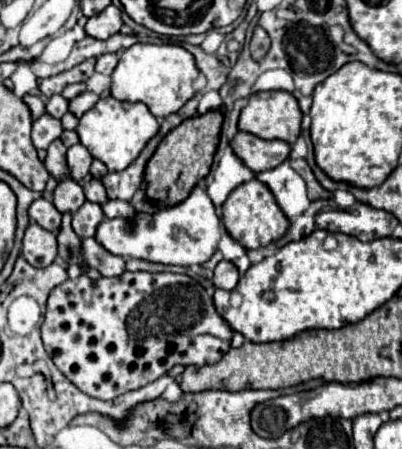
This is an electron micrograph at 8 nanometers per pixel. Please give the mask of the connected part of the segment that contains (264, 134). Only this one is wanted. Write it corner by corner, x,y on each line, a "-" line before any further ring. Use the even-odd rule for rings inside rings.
288,91
252,93
240,113
238,129
254,133
262,139
282,139
294,143
300,135
302,111

